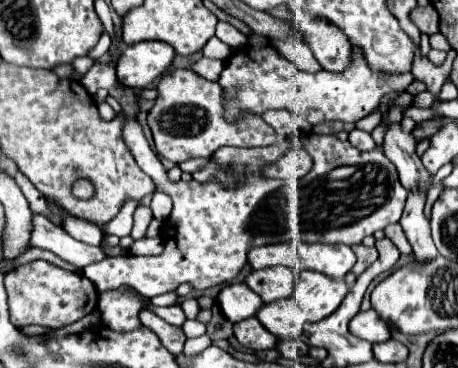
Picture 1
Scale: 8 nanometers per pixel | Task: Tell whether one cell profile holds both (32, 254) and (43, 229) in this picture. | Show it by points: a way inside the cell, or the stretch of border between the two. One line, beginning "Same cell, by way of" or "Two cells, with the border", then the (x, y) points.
Two cells, with the border (31, 246), (49, 250), (62, 258), (62, 260), (83, 270)

